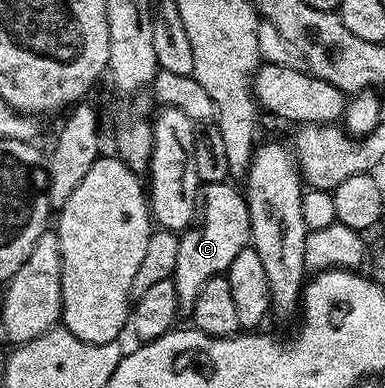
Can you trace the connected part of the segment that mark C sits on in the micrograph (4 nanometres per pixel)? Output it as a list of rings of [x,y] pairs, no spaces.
[[[224,182],[203,184],[199,189],[201,215],[197,222],[180,235],[177,246],[177,266],[173,279],[180,313],[189,314],[205,282],[214,276],[224,275],[233,258],[237,258],[237,254],[241,254],[241,250],[252,243],[247,197],[234,187],[238,188],[234,183]]]

